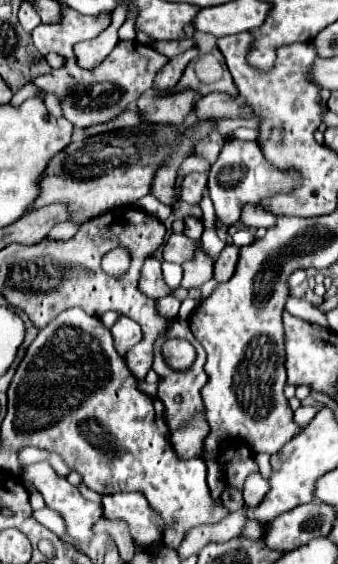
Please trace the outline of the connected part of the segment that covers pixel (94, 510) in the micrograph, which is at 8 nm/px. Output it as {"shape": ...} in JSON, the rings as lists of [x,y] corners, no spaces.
{"shape":[[[43,461],[43,463],[33,463],[33,465],[25,467],[25,469],[23,469],[23,481],[25,481],[25,483],[33,483],[33,485],[41,491],[41,495],[45,497],[47,507],[51,507],[51,509],[55,509],[55,511],[59,511],[59,513],[63,515],[63,519],[65,519],[65,523],[67,523],[67,535],[71,535],[71,537],[73,537],[75,541],[79,541],[79,543],[87,543],[87,541],[93,537],[91,527],[93,527],[93,523],[103,515],[101,503],[95,503],[95,501],[85,499],[85,497],[79,493],[79,489],[73,487],[71,483],[67,483],[67,479],[61,479],[61,477],[51,469],[51,465],[49,465],[47,461]]]}

